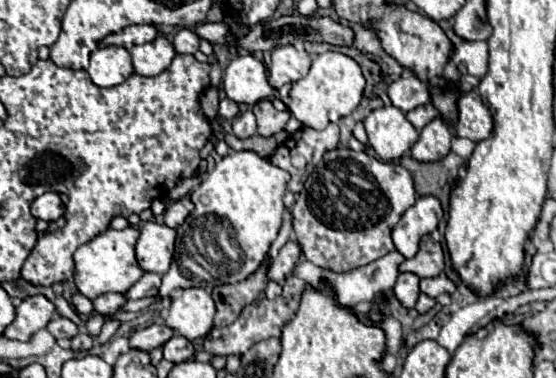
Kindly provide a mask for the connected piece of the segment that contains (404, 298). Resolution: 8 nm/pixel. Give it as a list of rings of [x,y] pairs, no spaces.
[[[399,274],[393,292],[397,296],[397,300],[405,306],[405,308],[415,308],[417,296],[419,296],[419,278],[415,274]]]

